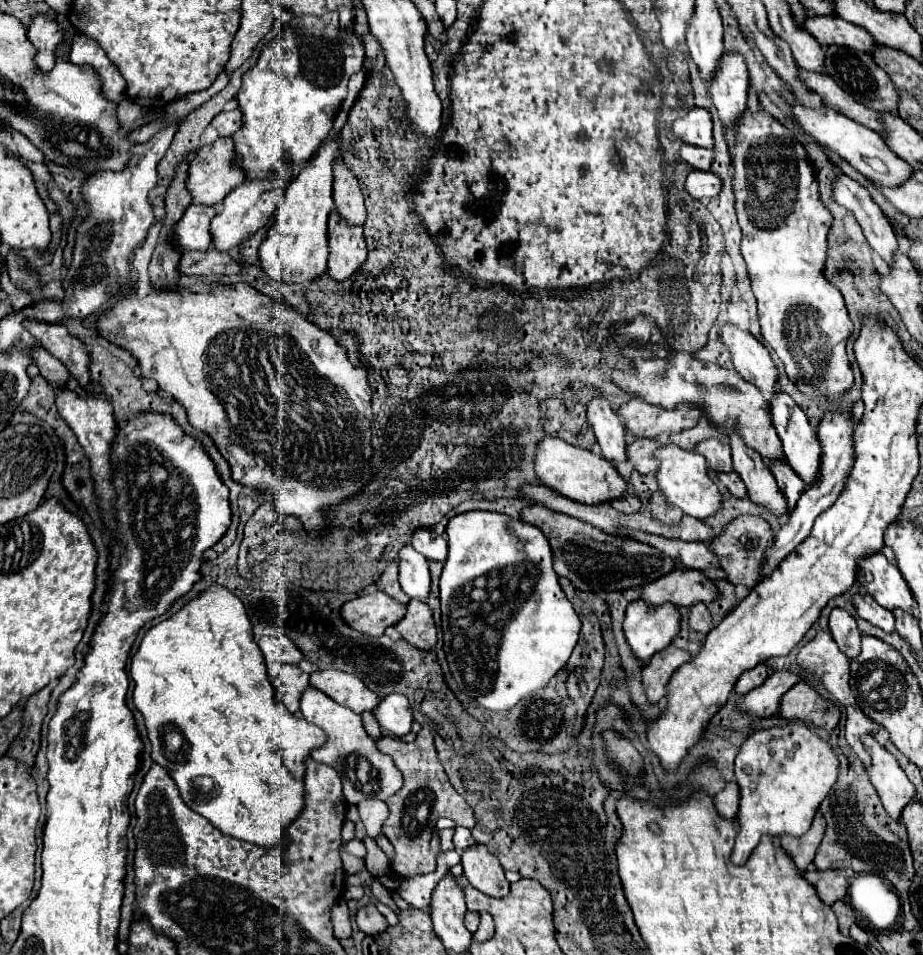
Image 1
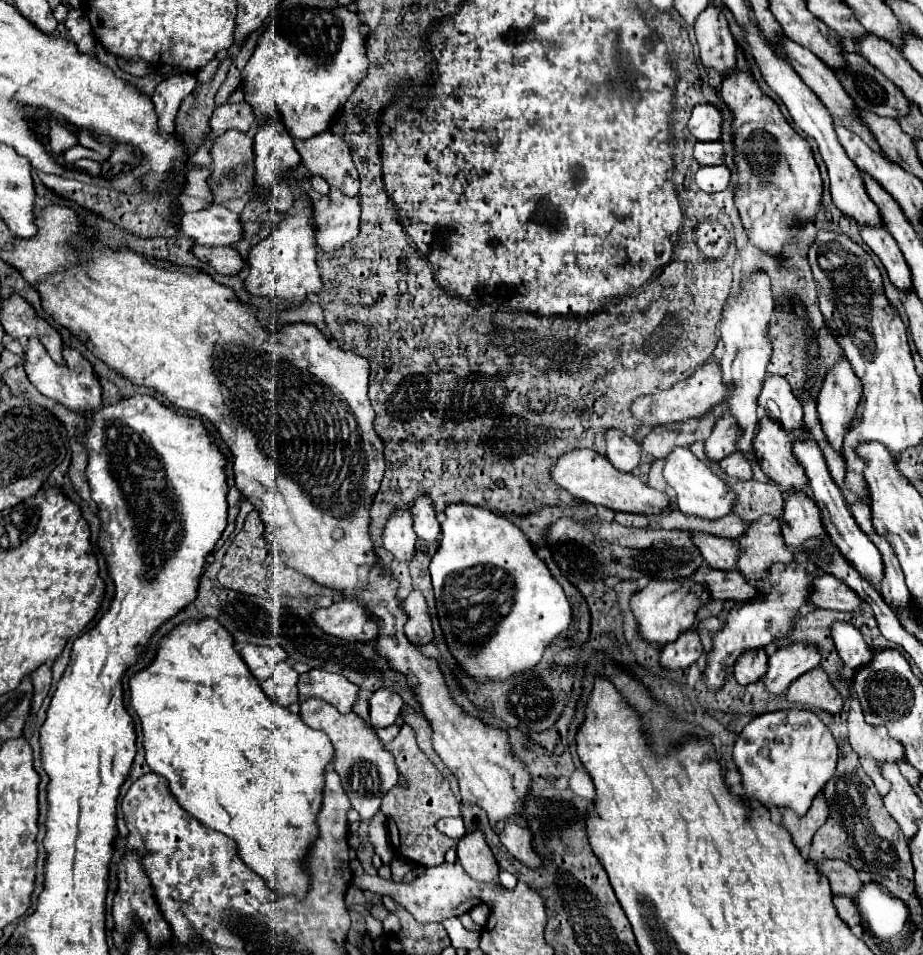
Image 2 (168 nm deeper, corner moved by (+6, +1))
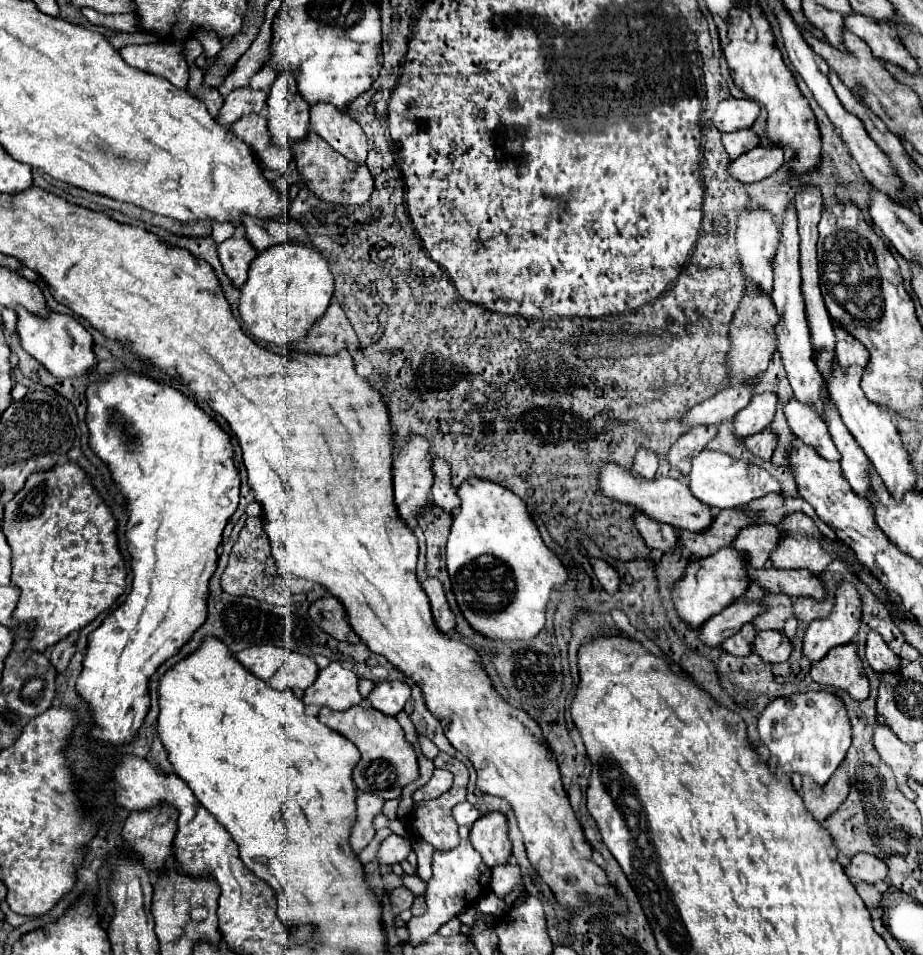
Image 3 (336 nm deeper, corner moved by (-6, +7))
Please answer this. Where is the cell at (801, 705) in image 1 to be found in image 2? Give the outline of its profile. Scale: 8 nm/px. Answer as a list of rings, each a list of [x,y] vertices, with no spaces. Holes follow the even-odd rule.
[[[816,667],[808,673],[804,673],[800,679],[796,679],[788,691],[786,701],[790,705],[808,707],[808,709],[822,709],[830,715],[836,715],[844,707],[844,699],[838,695],[838,691],[830,685],[826,673]]]

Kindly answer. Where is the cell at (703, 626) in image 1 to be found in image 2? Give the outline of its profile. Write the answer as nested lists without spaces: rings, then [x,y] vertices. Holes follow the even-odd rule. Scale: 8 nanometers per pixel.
[[[708,617],[708,619],[704,619],[704,621],[698,623],[696,631],[698,631],[698,635],[700,635],[700,641],[702,641],[704,651],[710,651],[710,647],[712,647],[710,635],[712,635],[716,629],[722,629],[722,623],[720,623],[716,617]]]

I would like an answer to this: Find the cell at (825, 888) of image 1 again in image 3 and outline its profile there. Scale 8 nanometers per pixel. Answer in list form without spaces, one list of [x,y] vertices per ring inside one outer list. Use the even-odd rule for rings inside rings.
[[[858,853],[850,859],[850,865],[846,867],[846,875],[850,879],[858,877],[866,883],[878,883],[878,881],[886,879],[888,867],[884,865],[884,861],[880,861],[878,857],[870,855],[870,853]]]

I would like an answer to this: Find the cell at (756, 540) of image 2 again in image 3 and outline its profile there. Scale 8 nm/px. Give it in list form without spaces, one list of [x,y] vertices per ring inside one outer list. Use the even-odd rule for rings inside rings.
[[[790,513],[784,517],[784,529],[786,537],[770,555],[770,563],[776,569],[808,569],[814,575],[824,573],[834,559],[832,553],[820,549],[820,529],[814,519],[804,513]]]

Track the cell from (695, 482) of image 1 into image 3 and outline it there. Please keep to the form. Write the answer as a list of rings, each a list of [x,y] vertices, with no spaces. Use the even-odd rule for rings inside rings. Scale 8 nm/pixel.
[[[704,449],[700,455],[692,459],[692,471],[690,471],[690,491],[694,497],[698,497],[702,503],[714,507],[714,509],[730,509],[730,507],[744,507],[748,501],[760,499],[762,495],[774,491],[780,493],[782,487],[780,483],[760,465],[746,463],[742,459],[730,457],[728,453],[722,451],[712,451]]]

